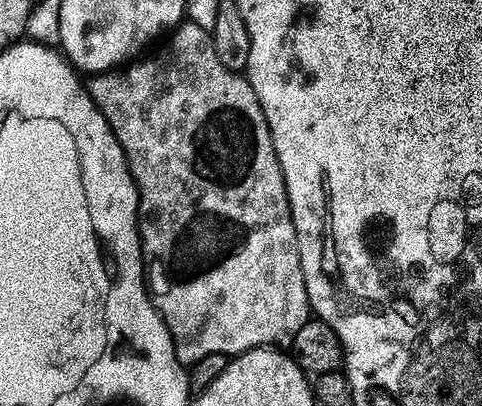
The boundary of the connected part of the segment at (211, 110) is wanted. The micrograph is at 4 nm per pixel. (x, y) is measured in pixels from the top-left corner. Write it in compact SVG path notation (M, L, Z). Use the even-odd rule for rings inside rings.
M184 20L170 31L169 38L171 43L152 58L143 56L122 68L94 75L90 79L89 89L91 99L107 118L109 128L113 128L127 157L127 167L130 168L133 180L139 188L139 243L143 249L143 277L147 283L147 293L151 296L151 303L155 305L155 311L163 317L165 328L169 328L177 360L187 368L192 362L201 360L201 356L234 356L247 350L256 350L258 346L286 347L293 340L293 336L297 336L301 324L305 324L308 318L312 317L313 311L301 272L301 256L297 248L295 225L291 219L291 205L287 199L281 164L277 160L271 129L267 127L265 112L257 100L257 92L253 92L250 82L242 73L225 68L225 64L221 64L221 59L213 48L210 29L206 25L199 25L194 20ZM199 156L207 158L205 174L203 168L197 168L197 164L193 164L193 160L197 162Z

